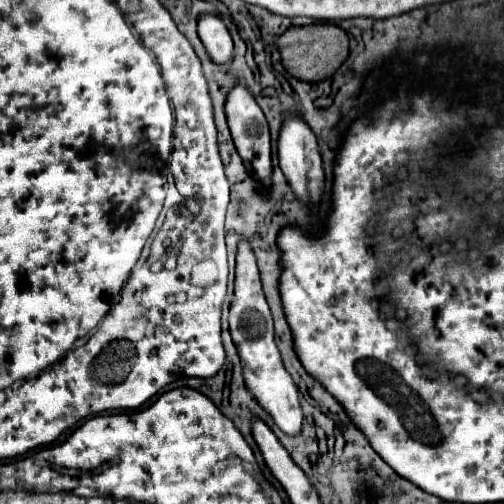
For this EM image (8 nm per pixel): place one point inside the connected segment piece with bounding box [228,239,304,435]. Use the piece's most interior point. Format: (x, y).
(250, 323)

